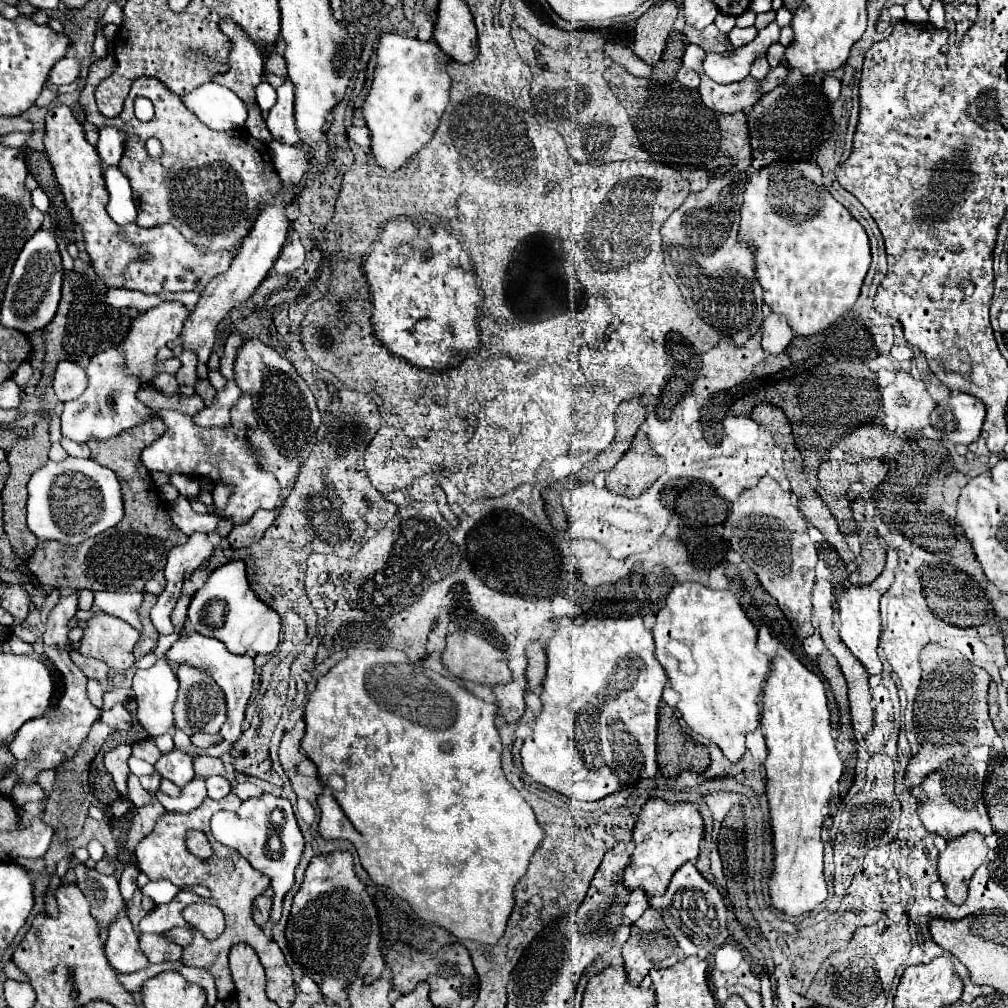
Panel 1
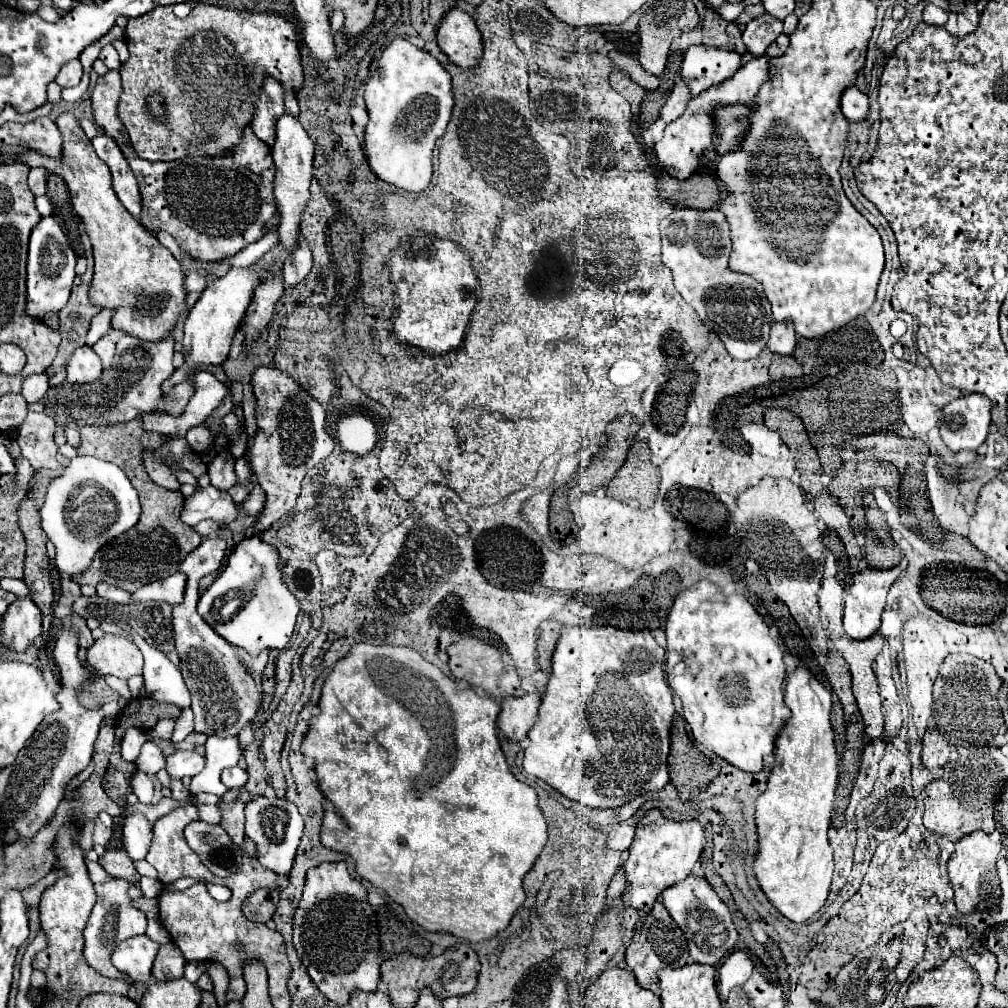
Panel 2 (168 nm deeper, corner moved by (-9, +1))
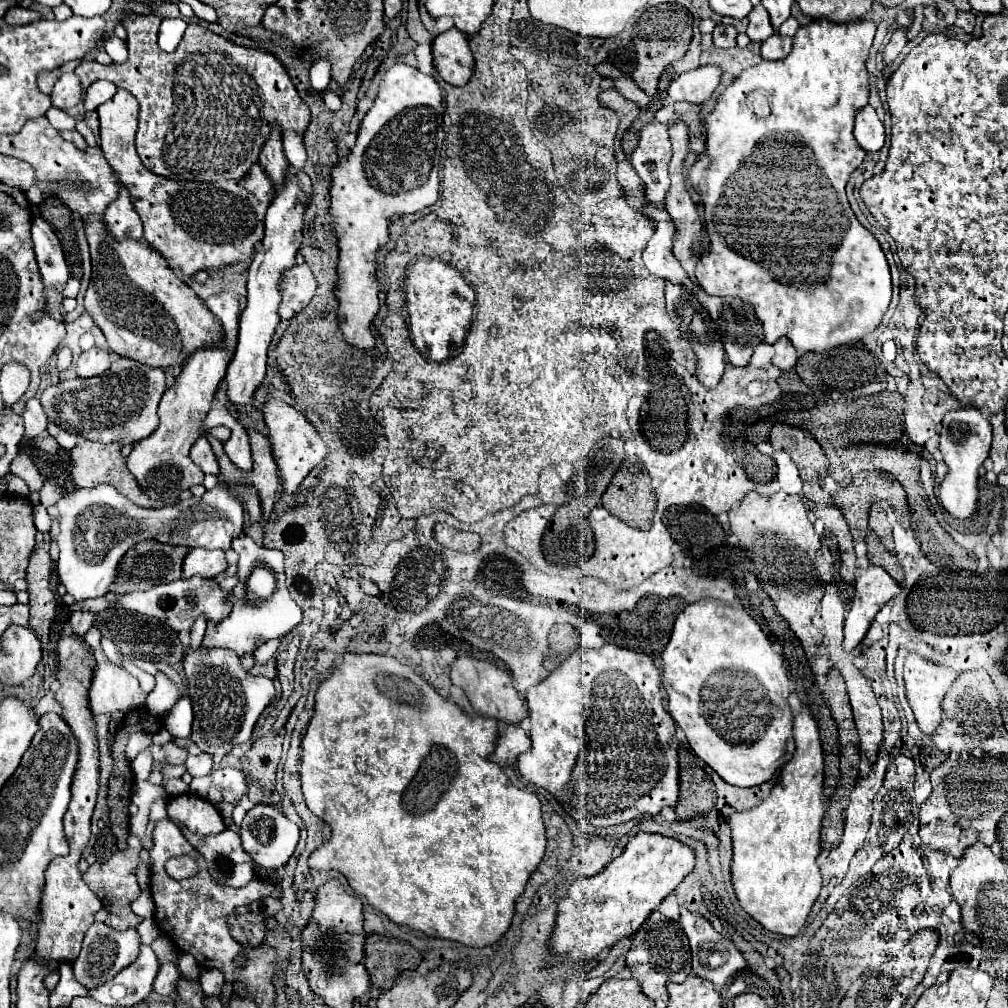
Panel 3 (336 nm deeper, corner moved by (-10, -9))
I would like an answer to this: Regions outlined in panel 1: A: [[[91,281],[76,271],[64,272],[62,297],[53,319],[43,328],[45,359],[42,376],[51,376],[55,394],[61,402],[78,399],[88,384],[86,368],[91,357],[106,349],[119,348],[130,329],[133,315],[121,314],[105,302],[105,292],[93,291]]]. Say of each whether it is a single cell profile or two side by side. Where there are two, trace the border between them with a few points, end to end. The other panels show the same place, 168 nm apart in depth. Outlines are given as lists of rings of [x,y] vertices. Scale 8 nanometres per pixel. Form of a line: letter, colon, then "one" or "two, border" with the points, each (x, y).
A: two, border (85, 369), (73, 360), (65, 359), (56, 366), (50, 375)

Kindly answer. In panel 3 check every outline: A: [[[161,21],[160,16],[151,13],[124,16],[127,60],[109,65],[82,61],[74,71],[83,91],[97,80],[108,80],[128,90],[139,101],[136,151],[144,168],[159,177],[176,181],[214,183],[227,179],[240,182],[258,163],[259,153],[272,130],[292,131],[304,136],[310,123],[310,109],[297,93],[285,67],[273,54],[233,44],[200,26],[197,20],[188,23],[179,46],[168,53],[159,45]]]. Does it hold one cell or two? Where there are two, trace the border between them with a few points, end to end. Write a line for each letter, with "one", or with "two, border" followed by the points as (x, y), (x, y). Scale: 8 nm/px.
A: one

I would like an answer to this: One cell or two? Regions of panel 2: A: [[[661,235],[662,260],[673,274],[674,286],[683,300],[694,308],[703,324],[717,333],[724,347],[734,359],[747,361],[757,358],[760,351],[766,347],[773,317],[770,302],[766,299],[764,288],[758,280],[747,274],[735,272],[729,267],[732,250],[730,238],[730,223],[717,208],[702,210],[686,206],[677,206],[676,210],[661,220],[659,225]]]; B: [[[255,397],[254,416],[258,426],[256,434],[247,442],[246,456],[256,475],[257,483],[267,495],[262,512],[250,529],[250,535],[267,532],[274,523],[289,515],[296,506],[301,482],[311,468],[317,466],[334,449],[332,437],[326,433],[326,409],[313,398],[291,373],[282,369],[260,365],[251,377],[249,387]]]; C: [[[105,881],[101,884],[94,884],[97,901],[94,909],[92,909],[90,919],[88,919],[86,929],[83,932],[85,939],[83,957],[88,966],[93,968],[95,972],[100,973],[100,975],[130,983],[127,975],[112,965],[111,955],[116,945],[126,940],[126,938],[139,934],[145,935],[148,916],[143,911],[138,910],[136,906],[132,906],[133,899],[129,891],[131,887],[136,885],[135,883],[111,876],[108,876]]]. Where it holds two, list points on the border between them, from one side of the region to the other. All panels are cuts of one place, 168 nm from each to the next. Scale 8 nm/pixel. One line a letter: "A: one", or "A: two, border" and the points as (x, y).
A: one
B: one
C: one

